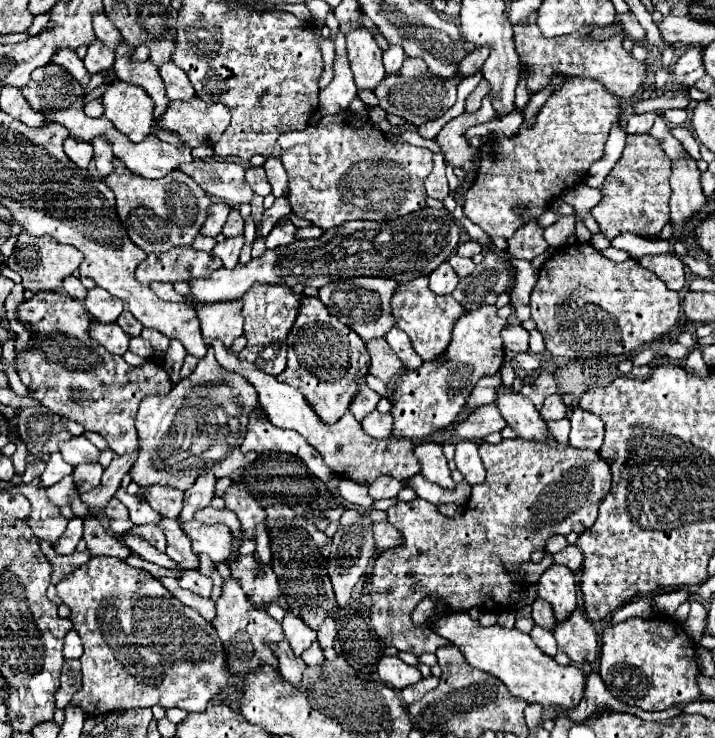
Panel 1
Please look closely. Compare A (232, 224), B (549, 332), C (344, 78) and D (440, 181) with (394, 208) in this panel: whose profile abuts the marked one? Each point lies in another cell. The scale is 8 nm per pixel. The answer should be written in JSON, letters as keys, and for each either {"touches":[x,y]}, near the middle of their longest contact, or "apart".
{"A":"apart","B":"apart","C":{"touches":[334,113]},"D":{"touches":[428,175]}}

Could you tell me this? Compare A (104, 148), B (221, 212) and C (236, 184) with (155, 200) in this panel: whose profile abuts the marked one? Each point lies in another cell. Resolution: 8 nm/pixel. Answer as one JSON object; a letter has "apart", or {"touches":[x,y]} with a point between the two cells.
{"A":{"touches":[112,168]},"B":{"touches":[206,214]},"C":{"touches":[196,183]}}

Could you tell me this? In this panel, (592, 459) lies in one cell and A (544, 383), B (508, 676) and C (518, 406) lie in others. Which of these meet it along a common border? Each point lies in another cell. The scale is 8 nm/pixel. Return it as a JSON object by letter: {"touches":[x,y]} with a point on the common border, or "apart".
{"A":"apart","B":{"touches":[427,625]},"C":{"touches":[533,439]}}

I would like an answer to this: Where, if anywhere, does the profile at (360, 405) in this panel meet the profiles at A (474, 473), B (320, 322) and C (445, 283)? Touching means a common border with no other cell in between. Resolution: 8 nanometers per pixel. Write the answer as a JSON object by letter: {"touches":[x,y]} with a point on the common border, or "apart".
{"A":"apart","B":{"touches":[353,398]},"C":"apart"}

